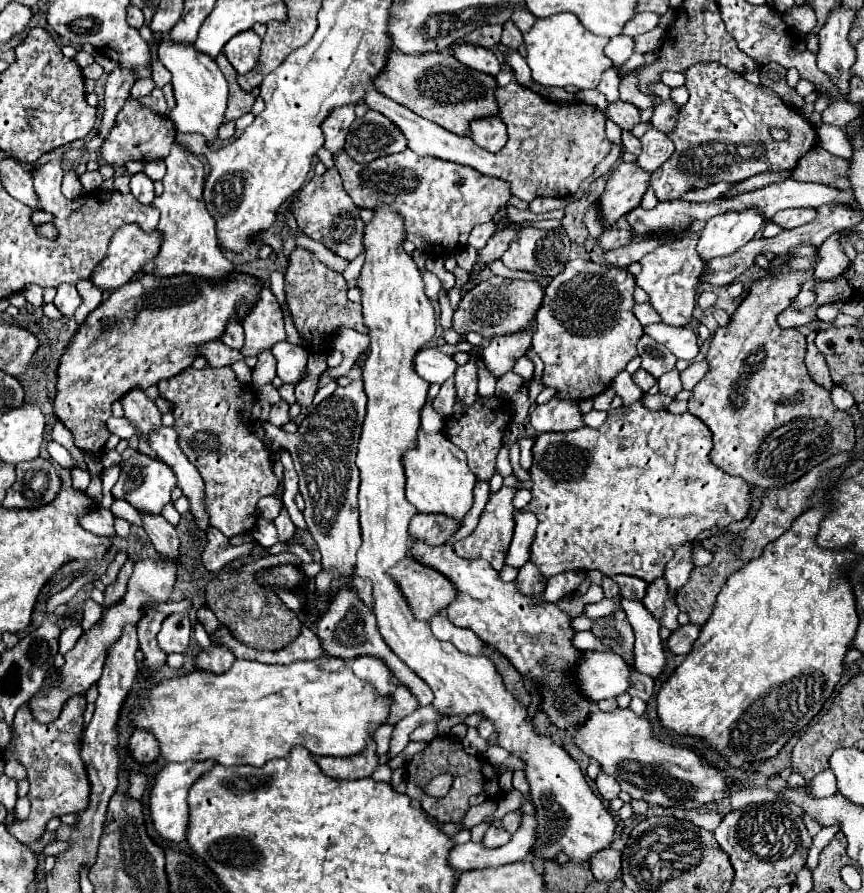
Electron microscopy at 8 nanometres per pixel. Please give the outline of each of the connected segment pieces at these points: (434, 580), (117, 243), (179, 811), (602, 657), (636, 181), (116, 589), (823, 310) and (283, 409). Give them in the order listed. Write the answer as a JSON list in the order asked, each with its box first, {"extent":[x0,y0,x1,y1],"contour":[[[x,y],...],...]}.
[{"extent":[391,554,459,620],"contour":[[[413,554],[403,558],[391,576],[399,580],[399,586],[407,594],[409,604],[421,620],[431,620],[437,612],[443,612],[459,596],[459,590],[451,580],[431,566],[421,564]]]},{"extent":[91,224,161,292],"contour":[[[125,224],[123,228],[119,228],[115,232],[105,260],[99,264],[99,268],[93,270],[93,274],[91,274],[93,284],[99,286],[103,292],[117,290],[119,286],[127,284],[127,280],[131,280],[137,272],[141,272],[141,268],[147,260],[151,260],[159,254],[159,246],[161,246],[161,232],[157,232],[157,230],[145,232],[139,224]]]},{"extent":[149,760,215,842],"contour":[[[205,760],[205,762],[171,762],[165,764],[165,768],[155,776],[153,788],[151,788],[151,798],[149,798],[149,806],[151,806],[151,822],[155,826],[155,830],[171,842],[181,842],[187,838],[187,830],[189,830],[189,802],[187,802],[187,794],[191,790],[191,786],[211,768],[215,766],[213,760]]]},{"extent":[579,652,633,700],"contour":[[[587,652],[587,660],[579,664],[579,686],[591,700],[617,698],[631,688],[633,668],[617,654]]]},{"extent":[599,160,651,224],"contour":[[[637,160],[621,162],[607,178],[605,192],[599,198],[601,214],[607,224],[615,224],[621,216],[641,204],[643,194],[651,182],[651,172],[643,170]]]},{"extent":[103,560,135,606],"contour":[[[127,560],[127,562],[125,562],[125,566],[121,568],[121,572],[119,572],[117,580],[115,580],[111,586],[107,586],[103,606],[109,606],[109,604],[117,602],[117,600],[125,594],[125,590],[127,590],[127,580],[129,580],[129,576],[131,576],[131,572],[133,572],[133,568],[135,568],[135,562],[133,562],[133,560]]]},{"extent":[817,302,845,322],"contour":[[[831,302],[831,304],[823,304],[817,308],[817,318],[823,322],[831,322],[837,318],[837,314],[841,314],[841,308],[845,306],[845,302]]]},{"extent":[267,400,289,428],"contour":[[[285,400],[277,402],[277,404],[271,408],[271,416],[267,418],[267,422],[275,424],[277,428],[281,428],[283,424],[287,424],[287,422],[289,422],[289,402],[285,402]]]}]

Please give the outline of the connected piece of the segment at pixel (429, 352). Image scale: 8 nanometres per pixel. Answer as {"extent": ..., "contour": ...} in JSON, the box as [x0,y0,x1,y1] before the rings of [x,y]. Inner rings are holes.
{"extent":[415,348,457,384],"contour":[[[423,348],[415,358],[415,370],[419,370],[419,376],[423,376],[427,382],[443,384],[447,378],[455,376],[457,362],[437,348]]]}

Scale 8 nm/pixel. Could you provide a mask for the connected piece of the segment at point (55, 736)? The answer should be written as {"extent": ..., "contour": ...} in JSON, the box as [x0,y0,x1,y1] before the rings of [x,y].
{"extent":[5,694,91,844],"contour":[[[75,694],[65,700],[63,710],[57,720],[49,724],[39,724],[33,718],[29,704],[25,702],[13,720],[13,740],[5,748],[27,768],[29,774],[29,800],[31,814],[27,820],[15,820],[9,832],[23,844],[35,844],[45,834],[45,826],[51,818],[69,812],[85,812],[91,796],[91,782],[87,776],[85,762],[81,758],[81,736],[83,736],[83,712],[87,700],[83,694]]]}

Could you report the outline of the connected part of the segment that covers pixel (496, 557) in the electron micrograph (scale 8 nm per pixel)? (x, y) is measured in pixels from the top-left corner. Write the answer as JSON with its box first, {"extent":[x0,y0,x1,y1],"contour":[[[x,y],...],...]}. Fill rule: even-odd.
{"extent":[453,486,517,570],"contour":[[[501,486],[497,492],[491,492],[489,502],[481,514],[477,528],[465,540],[453,544],[453,550],[457,552],[457,556],[461,556],[461,558],[483,558],[497,570],[501,570],[505,566],[505,556],[507,556],[509,544],[513,538],[513,528],[515,528],[515,520],[513,520],[513,510],[515,510],[513,496],[515,496],[515,492],[517,490],[509,488],[509,486]]]}

